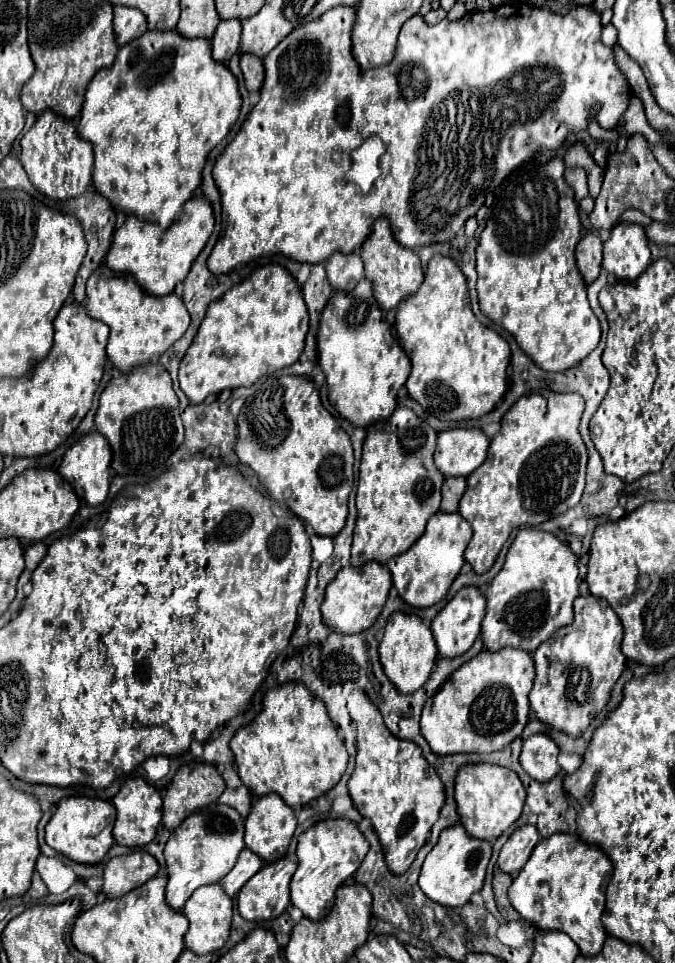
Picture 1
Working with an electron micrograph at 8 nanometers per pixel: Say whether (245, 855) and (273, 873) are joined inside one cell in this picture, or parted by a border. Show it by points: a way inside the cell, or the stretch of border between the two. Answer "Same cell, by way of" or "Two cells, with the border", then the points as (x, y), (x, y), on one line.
Two cells, with the border (234, 900), (236, 896), (238, 896), (239, 891), (264, 867), (264, 864)

